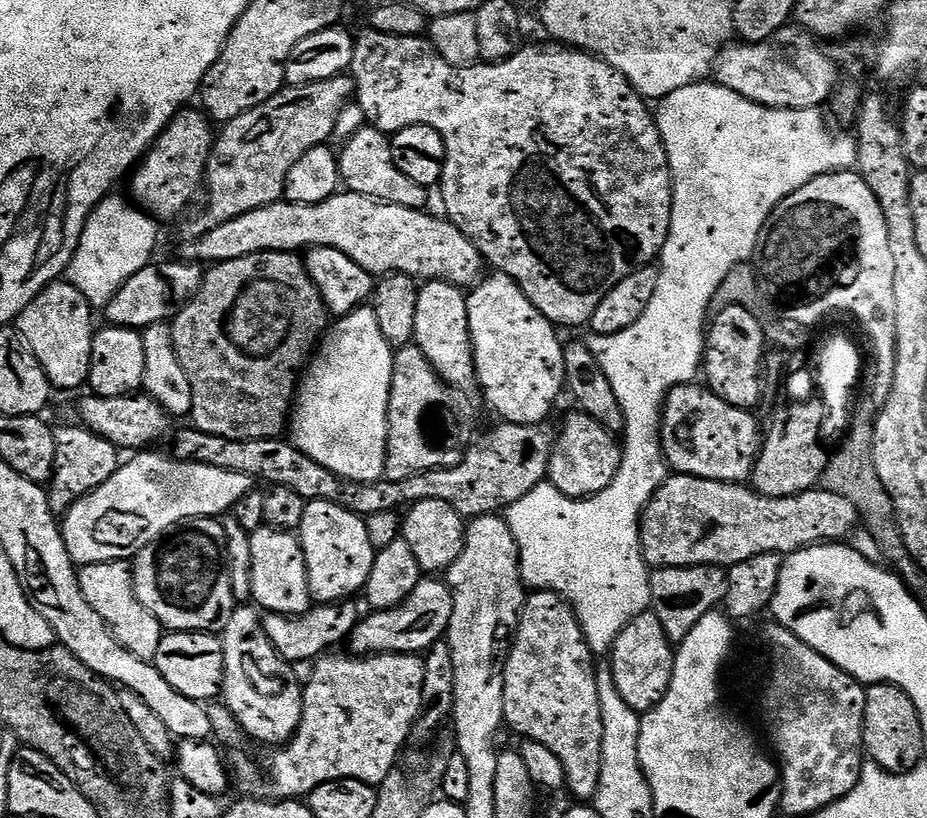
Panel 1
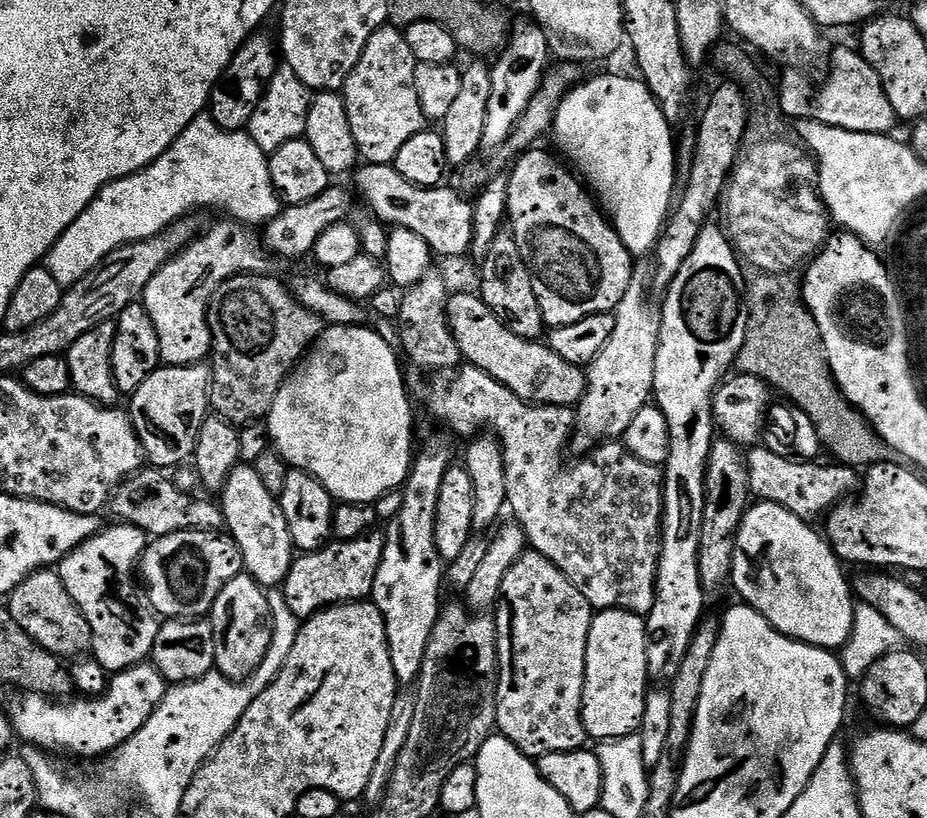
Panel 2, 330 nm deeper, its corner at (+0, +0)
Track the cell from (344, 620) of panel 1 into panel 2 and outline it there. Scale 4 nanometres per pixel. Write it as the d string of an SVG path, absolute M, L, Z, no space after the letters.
M373 530L358 540L341 540L329 543L317 552L305 552L293 559L282 591L286 606L303 622L323 608L335 608L337 604L364 602L371 597L374 574L382 562L384 532Z

